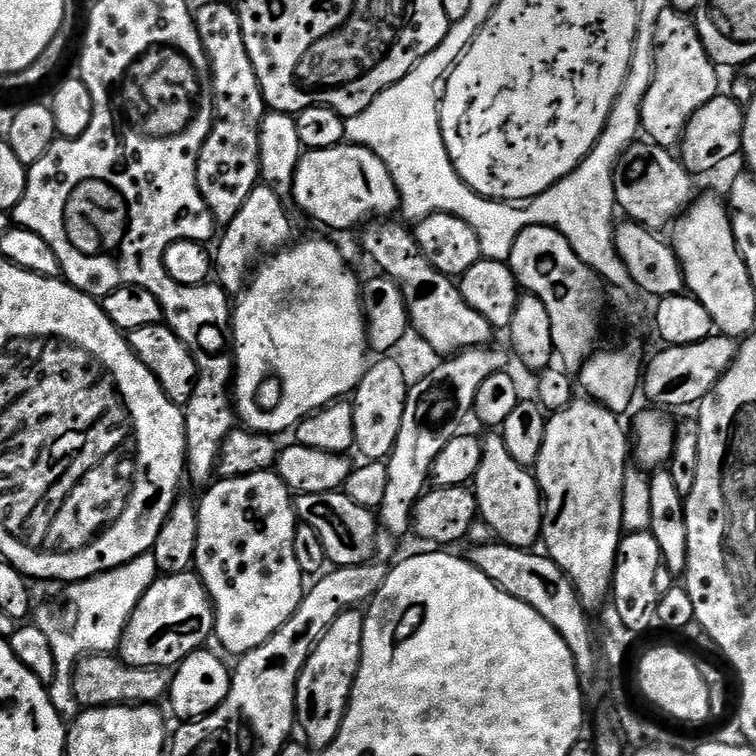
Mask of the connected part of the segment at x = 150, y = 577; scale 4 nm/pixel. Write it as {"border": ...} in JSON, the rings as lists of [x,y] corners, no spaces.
{"border":[[[152,555],[139,556],[134,562],[126,562],[126,566],[118,566],[106,574],[98,574],[89,580],[79,580],[77,584],[67,585],[68,613],[55,612],[50,605],[44,604],[35,609],[34,625],[42,630],[49,639],[50,650],[54,650],[56,673],[51,684],[47,685],[50,702],[54,702],[54,710],[65,720],[71,722],[78,715],[78,705],[74,694],[72,671],[76,669],[76,661],[89,654],[112,654],[120,647],[120,639],[130,622],[130,614],[134,606],[150,590],[150,586],[158,578],[156,560]]]}

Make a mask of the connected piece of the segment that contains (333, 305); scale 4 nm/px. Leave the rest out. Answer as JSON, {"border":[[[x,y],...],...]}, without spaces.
{"border":[[[330,241],[295,244],[269,255],[255,269],[232,308],[234,407],[237,417],[253,432],[277,434],[295,429],[319,408],[351,397],[370,363],[361,281],[356,281],[343,254]]]}

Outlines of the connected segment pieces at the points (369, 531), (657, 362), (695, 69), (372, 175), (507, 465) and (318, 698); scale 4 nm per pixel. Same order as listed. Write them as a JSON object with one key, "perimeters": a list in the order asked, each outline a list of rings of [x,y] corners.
{"perimeters":[[[[342,490],[322,494],[299,494],[294,500],[296,518],[299,523],[311,526],[322,538],[326,554],[333,565],[354,568],[373,559],[372,547],[376,544],[378,520],[373,509],[358,506]]],[[[713,334],[702,342],[694,342],[686,346],[661,347],[661,352],[649,364],[647,361],[643,369],[643,395],[648,395],[656,403],[653,405],[663,406],[668,410],[684,408],[687,404],[699,405],[734,362],[737,347],[737,341],[733,337],[723,334]]],[[[671,6],[662,10],[654,29],[655,36],[654,78],[650,90],[646,90],[646,98],[642,98],[640,126],[651,143],[672,150],[684,139],[690,118],[721,91],[720,76],[716,73],[719,72],[717,64],[710,58],[698,34],[695,19],[689,13]]],[[[347,142],[326,150],[305,151],[298,162],[292,200],[306,215],[328,228],[352,228],[373,218],[388,218],[400,206],[394,178],[390,178],[382,158],[360,144]]],[[[499,434],[483,437],[482,462],[478,466],[474,491],[479,519],[488,525],[489,533],[501,545],[531,549],[535,545],[532,543],[541,539],[544,530],[545,499],[540,494],[540,485],[529,469],[514,462],[510,450],[506,450],[506,442]]],[[[353,610],[338,614],[326,630],[326,634],[314,646],[296,687],[296,723],[304,731],[303,739],[313,749],[323,750],[338,738],[338,730],[344,721],[352,687],[358,674],[362,658],[362,634],[364,633],[364,612]]]]}

